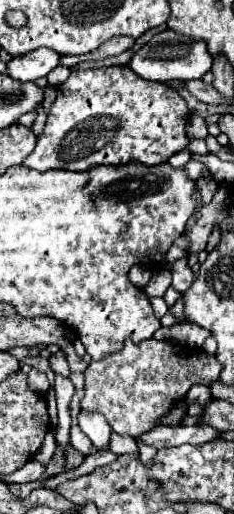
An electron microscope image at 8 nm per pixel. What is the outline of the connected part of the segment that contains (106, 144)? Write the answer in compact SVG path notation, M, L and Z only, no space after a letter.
M100 67L100 69L86 69L86 71L72 71L68 81L62 83L58 87L58 95L56 95L56 101L52 103L52 109L48 113L48 119L46 119L46 125L42 129L42 133L38 135L38 141L36 141L36 147L34 151L22 161L24 167L28 169L36 169L36 171L50 171L50 169L68 169L68 171L86 171L88 167L94 167L94 165L124 165L128 161L138 161L142 165L160 165L160 163L166 163L172 155L176 155L178 151L186 149L188 145L188 135L186 135L186 123L188 123L188 117L190 117L190 111L188 111L188 105L186 101L174 91L170 89L168 85L164 83L150 83L146 79L140 79L138 75L134 75L134 71L130 71L128 67Z

